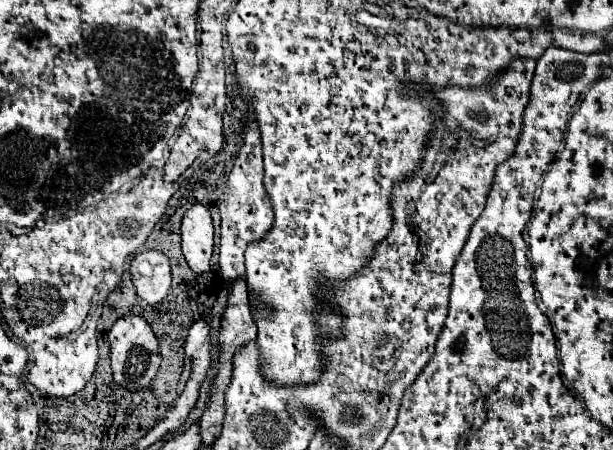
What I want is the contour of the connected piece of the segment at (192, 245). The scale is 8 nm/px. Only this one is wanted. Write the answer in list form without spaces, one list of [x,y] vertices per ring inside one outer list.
[[[194,204],[182,218],[182,254],[196,274],[210,270],[212,248],[214,228],[210,212],[204,204]]]

